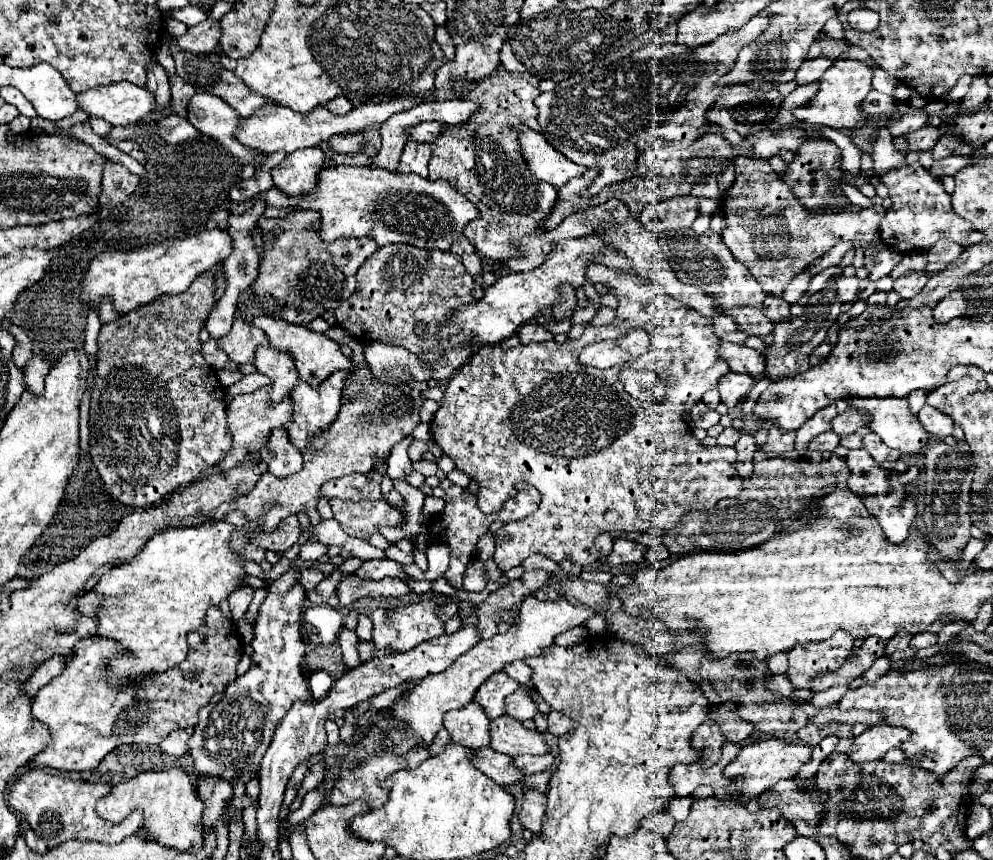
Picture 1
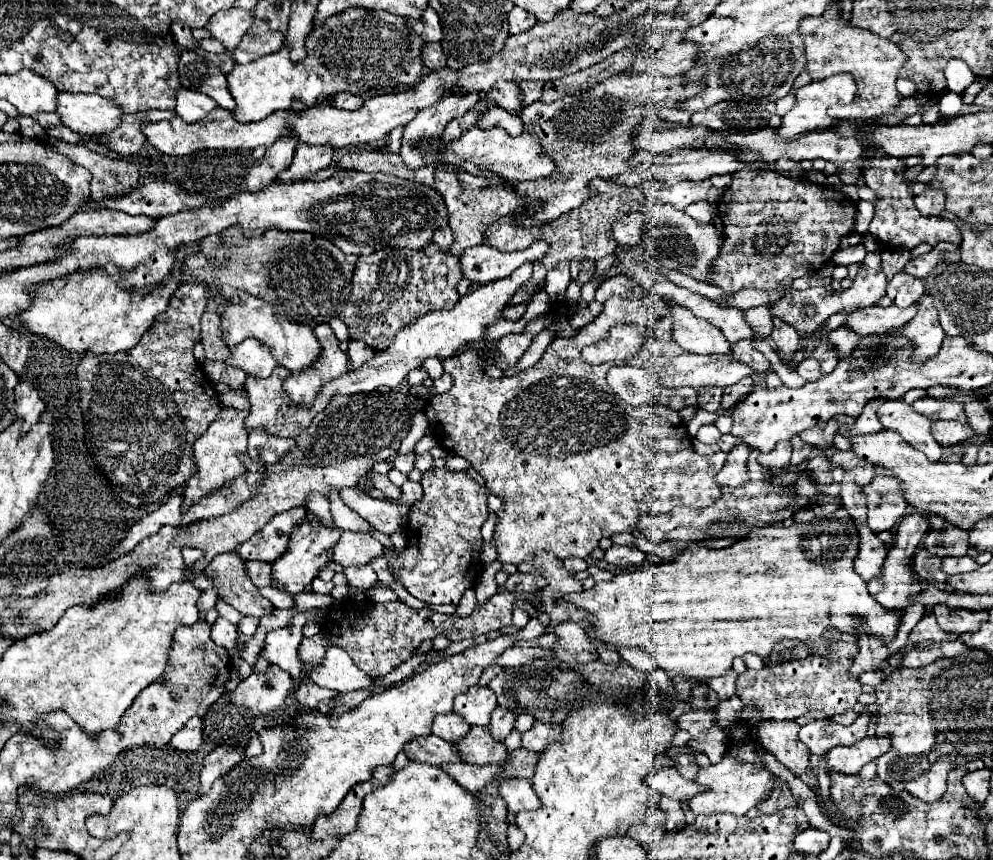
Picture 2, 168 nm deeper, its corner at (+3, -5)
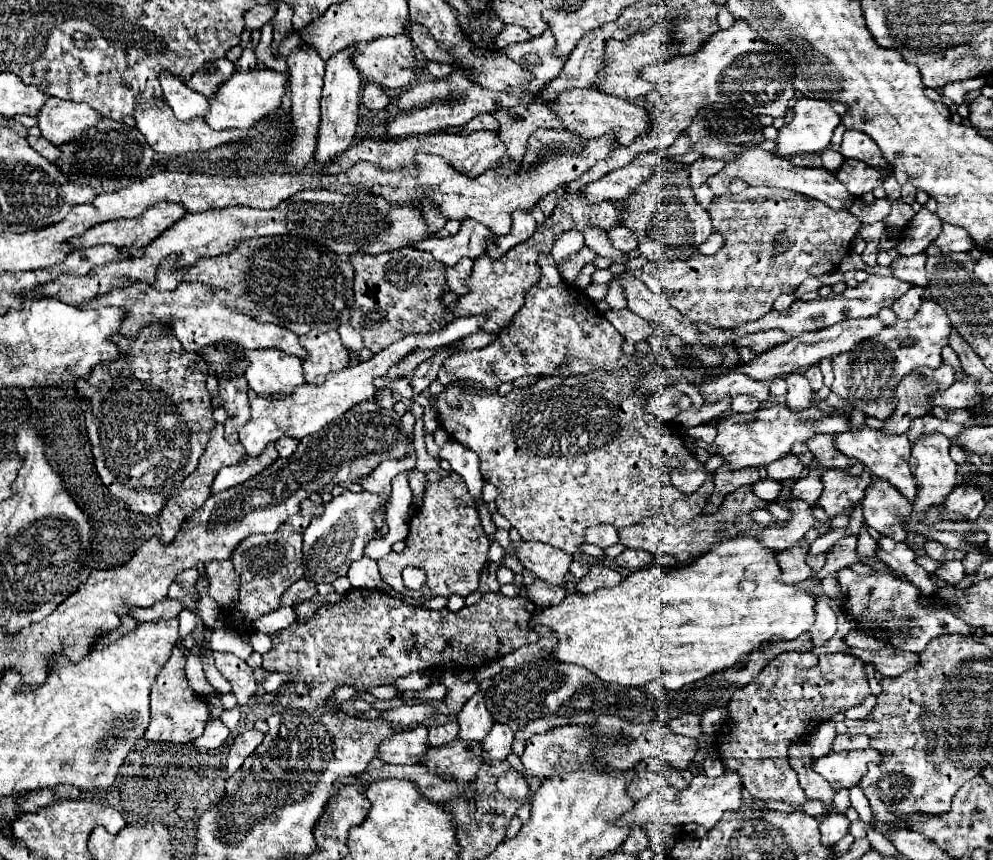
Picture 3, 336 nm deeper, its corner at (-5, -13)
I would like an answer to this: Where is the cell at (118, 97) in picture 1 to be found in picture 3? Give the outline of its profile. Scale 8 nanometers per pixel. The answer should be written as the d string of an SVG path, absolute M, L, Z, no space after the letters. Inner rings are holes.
M49 97L35 119L37 127L41 129L41 137L55 145L61 145L81 135L87 127L95 127L101 115L87 103Z

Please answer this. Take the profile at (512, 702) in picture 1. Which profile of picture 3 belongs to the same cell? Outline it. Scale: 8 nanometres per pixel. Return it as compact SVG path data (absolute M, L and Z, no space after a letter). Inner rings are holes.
M493 725L491 733L483 737L481 749L485 761L503 761L511 753L513 731L507 725Z

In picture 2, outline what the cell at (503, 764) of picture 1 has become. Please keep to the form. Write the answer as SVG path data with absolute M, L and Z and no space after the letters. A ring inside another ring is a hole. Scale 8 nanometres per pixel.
M435 735L411 741L405 747L405 753L413 761L433 763L433 765L465 763L463 757L459 757L459 749L455 749L455 743L447 743L447 741L443 741L441 737L435 737Z

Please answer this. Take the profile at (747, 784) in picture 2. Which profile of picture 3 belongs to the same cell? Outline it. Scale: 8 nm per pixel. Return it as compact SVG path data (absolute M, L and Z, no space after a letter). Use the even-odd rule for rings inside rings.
M725 771L721 777L707 777L707 775L695 775L689 781L689 787L679 791L673 801L665 801L657 791L649 793L647 797L639 799L637 805L627 811L617 823L619 825L687 825L687 823L699 823L705 829L713 829L719 819L723 817L723 811L737 811L741 807L741 779L737 773Z

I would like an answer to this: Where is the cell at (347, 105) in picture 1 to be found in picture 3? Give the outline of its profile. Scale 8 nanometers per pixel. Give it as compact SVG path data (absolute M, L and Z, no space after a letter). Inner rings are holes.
M365 83L361 91L361 101L369 111L381 111L391 103L391 97L385 89L379 89L379 85Z

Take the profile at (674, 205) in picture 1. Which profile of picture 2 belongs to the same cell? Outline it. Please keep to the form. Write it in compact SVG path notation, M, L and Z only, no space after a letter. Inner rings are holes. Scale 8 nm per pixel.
M629 213L621 221L613 225L613 237L619 245L637 245L641 243L643 229L645 229L645 215L643 213Z

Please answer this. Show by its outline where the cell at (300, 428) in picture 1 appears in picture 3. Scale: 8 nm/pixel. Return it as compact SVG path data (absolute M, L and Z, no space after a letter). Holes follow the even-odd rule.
M317 329L299 337L307 357L303 359L303 377L307 383L321 385L325 375L331 371L341 371L349 365L349 351L343 347L337 331L321 333Z

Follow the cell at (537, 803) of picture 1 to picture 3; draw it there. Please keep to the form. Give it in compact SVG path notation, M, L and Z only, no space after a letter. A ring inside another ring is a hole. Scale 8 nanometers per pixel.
M517 771L501 773L501 775L497 777L497 789L499 789L505 797L517 799L517 801L525 799L527 793L529 793L529 785L527 785L525 777L523 777L521 773L517 773Z

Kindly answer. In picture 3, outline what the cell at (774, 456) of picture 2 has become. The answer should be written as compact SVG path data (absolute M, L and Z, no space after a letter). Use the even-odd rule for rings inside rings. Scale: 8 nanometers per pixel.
M785 455L779 461L767 465L767 475L777 479L777 481L785 481L785 479L799 479L803 471L801 461L795 455Z

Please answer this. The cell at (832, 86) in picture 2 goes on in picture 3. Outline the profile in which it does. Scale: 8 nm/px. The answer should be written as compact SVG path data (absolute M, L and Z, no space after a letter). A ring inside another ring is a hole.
M799 97L793 107L793 121L785 123L779 129L777 147L773 153L779 157L793 157L793 155L801 155L801 153L821 153L823 149L829 147L833 131L841 123L841 117L845 111L847 111L847 107L837 101L819 101L819 99Z

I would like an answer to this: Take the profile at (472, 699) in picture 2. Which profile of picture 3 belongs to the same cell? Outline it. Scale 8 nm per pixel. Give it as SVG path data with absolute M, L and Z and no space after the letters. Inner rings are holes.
M475 693L459 711L457 715L457 725L459 725L459 737L469 739L469 741L481 741L489 729L493 727L491 715L485 709L485 701L481 693Z

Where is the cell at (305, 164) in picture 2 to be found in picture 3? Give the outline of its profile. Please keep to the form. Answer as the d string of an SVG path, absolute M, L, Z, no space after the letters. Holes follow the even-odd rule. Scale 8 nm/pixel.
M345 49L345 51L335 53L327 61L325 85L323 85L323 97L321 97L321 125L319 125L319 135L317 135L315 169L321 169L329 161L333 161L335 155L345 151L353 143L355 125L359 119L359 89L361 89L361 75L353 63L355 53L357 49Z

